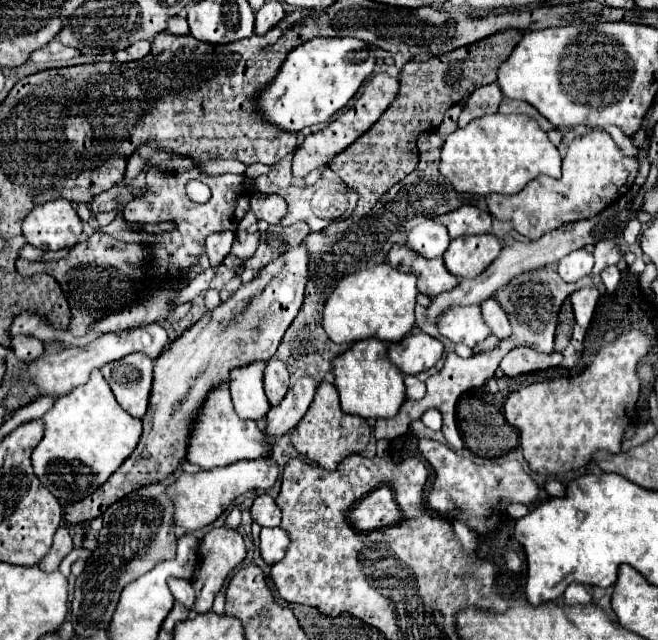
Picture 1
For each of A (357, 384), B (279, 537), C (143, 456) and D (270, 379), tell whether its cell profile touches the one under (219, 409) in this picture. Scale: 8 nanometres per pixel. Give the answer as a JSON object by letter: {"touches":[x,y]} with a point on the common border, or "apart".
{"A":"apart","B":"apart","C":{"touches":[197,418]},"D":"apart"}

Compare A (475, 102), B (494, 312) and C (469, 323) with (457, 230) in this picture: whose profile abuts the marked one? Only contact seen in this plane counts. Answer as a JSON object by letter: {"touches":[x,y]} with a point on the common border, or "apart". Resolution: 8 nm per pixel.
{"A":"apart","B":"apart","C":"apart"}

